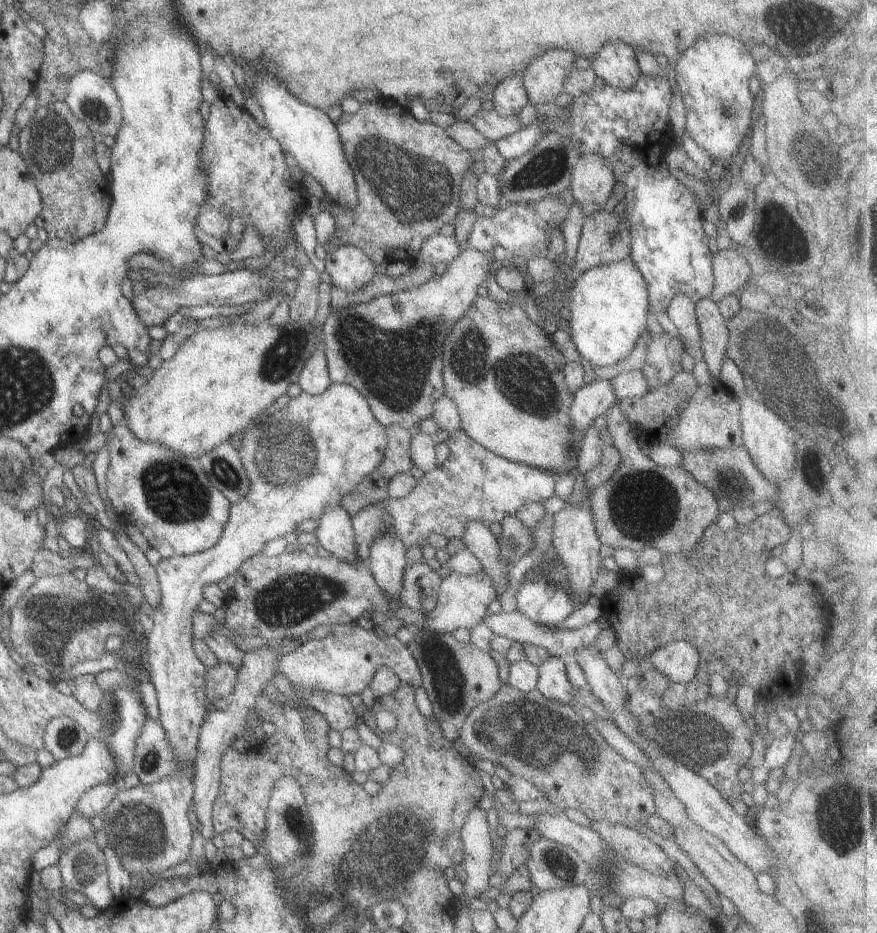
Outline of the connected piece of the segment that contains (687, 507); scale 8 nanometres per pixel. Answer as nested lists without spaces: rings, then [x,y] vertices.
[[[618,404],[605,412],[606,429],[620,454],[620,463],[607,482],[588,496],[592,523],[600,544],[613,549],[640,551],[653,547],[662,553],[689,557],[704,530],[716,521],[718,502],[713,493],[679,467],[662,467],[637,447],[637,437]]]

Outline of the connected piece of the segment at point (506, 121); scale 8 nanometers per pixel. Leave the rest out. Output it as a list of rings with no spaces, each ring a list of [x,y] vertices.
[[[493,109],[490,111],[479,110],[466,121],[477,132],[487,137],[491,143],[513,134],[524,126],[517,115],[499,116]]]

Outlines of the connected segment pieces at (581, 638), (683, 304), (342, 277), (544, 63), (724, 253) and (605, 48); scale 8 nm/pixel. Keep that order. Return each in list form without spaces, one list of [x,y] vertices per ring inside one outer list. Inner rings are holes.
[[[517,609],[504,613],[503,611],[494,615],[485,615],[481,623],[485,623],[491,630],[493,635],[501,635],[507,637],[513,643],[529,643],[536,647],[544,648],[549,655],[555,655],[559,658],[569,659],[575,649],[588,647],[593,645],[593,641],[597,638],[597,634],[601,632],[601,628],[593,623],[582,625],[575,629],[566,629],[563,624],[559,627],[548,627],[540,625],[535,621],[524,617]]]
[[[677,293],[671,298],[665,311],[669,322],[677,328],[681,336],[680,342],[683,350],[695,360],[695,363],[701,361],[702,352],[698,347],[694,302],[685,293]]]
[[[347,244],[327,249],[327,254],[318,265],[320,272],[328,274],[331,286],[340,288],[341,291],[349,292],[358,291],[380,269],[364,255],[360,248]]]
[[[549,49],[536,56],[522,72],[522,83],[531,105],[558,102],[562,84],[573,68],[575,55],[563,49]]]
[[[729,247],[718,250],[711,259],[714,285],[707,296],[717,302],[727,295],[737,295],[740,288],[750,278],[750,269],[744,249]]]
[[[606,41],[590,58],[597,79],[618,89],[628,89],[640,75],[634,50],[619,41]]]

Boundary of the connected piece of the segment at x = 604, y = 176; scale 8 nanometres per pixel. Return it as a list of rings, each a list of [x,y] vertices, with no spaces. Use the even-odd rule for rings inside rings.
[[[582,154],[577,159],[570,170],[568,188],[581,207],[583,218],[604,206],[615,181],[612,168],[601,155]]]

